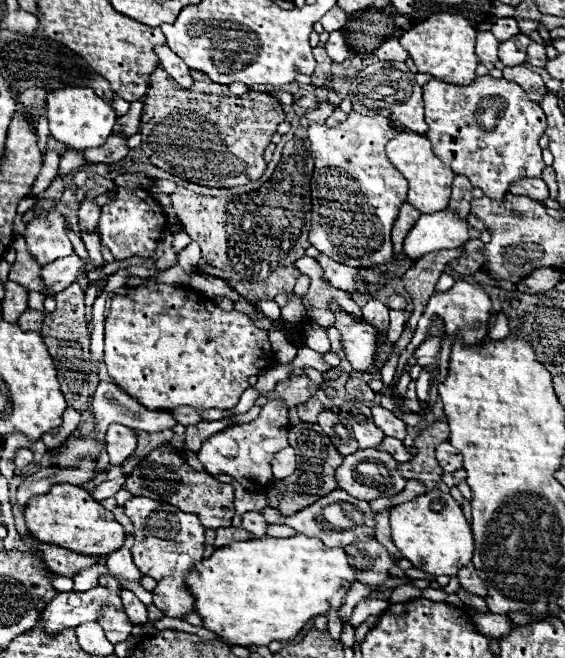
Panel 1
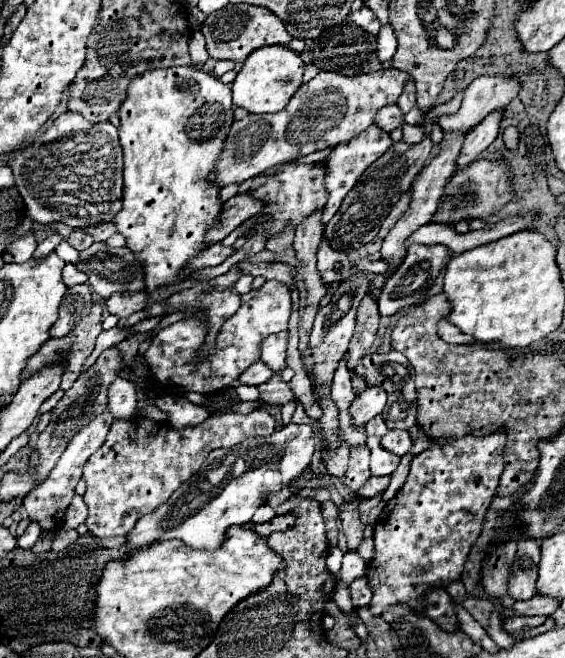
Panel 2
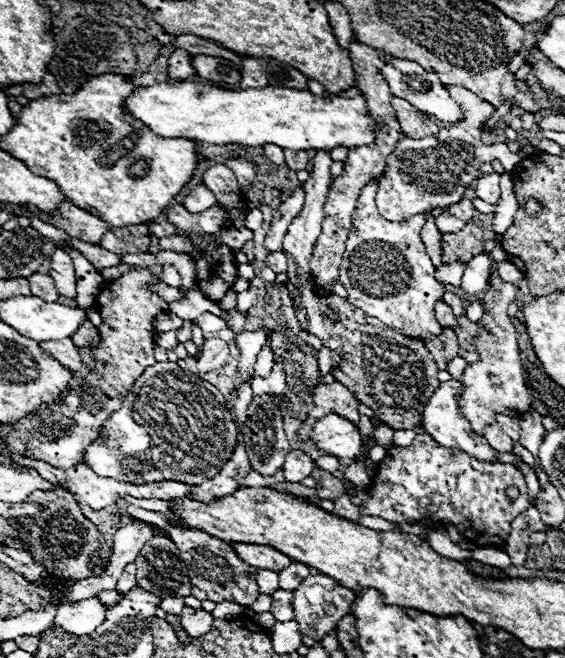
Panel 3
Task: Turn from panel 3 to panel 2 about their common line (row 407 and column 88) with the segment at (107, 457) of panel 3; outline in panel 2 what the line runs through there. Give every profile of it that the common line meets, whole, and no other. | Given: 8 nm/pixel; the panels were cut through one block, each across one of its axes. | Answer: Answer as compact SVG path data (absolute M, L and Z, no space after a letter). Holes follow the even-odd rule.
M66 112L20 154L10 160L16 188L34 222L66 222L74 228L104 224L122 208L122 150L118 130L110 122L94 124Z

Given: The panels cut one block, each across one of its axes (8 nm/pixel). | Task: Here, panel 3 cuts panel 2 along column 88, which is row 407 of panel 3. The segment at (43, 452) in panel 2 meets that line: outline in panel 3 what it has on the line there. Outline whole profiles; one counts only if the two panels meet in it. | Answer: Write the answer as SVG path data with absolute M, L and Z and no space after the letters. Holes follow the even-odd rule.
M304 280L302 302L304 308L308 310L310 320L308 332L320 338L322 346L332 350L330 374L334 376L334 380L342 382L364 406L376 410L374 414L378 416L378 420L382 420L390 428L414 430L420 424L420 412L424 404L440 386L436 378L438 368L426 346L416 338L408 338L384 326L384 322L380 322L378 318L368 318L360 308L352 306L338 295L332 294L320 298L308 286L308 280ZM330 306L339 314L336 322L328 322L324 318L324 311Z

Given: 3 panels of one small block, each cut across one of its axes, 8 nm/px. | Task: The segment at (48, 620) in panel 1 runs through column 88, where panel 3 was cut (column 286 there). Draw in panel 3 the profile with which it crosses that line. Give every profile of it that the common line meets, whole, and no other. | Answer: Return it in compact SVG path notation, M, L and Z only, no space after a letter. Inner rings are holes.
M278 588L272 594L272 608L270 608L270 612L274 614L274 618L278 622L292 620L292 616L294 616L294 612L292 612L292 598L294 598L294 594L290 590L282 590L282 588Z

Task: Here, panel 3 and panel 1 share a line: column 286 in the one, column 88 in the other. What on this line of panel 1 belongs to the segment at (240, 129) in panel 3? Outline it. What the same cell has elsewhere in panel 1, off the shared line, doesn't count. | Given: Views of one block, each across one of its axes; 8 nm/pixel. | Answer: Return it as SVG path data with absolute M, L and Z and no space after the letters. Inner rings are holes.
M60 88L54 90L46 96L48 102L48 124L50 124L50 134L66 144L68 148L76 150L86 150L86 148L98 148L106 142L106 138L112 132L112 126L116 122L114 110L110 104L106 104L102 98L96 96L94 90L90 88Z

